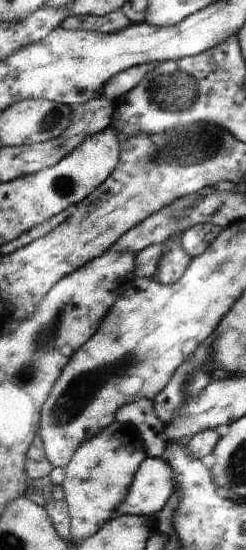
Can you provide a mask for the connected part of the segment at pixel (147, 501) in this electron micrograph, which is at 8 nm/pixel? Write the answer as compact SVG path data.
M146 458L133 479L131 491L117 515L140 516L145 519L161 511L174 494L171 467L161 458Z

